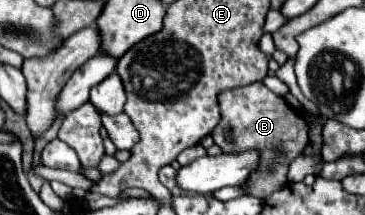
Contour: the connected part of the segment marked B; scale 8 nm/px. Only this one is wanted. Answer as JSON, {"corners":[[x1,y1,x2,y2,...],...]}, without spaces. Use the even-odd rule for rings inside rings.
{"corners":[[254,82,242,88,224,90,218,94,222,120,212,132,214,144,222,148,224,154,238,154,242,150,258,150,260,160,258,168,250,172,250,178,240,184,240,188,248,196,266,198,274,190,280,190,288,178,288,166,294,158,298,158,308,146,308,124,306,120,292,110,292,106,282,98,270,92,262,82]]}

